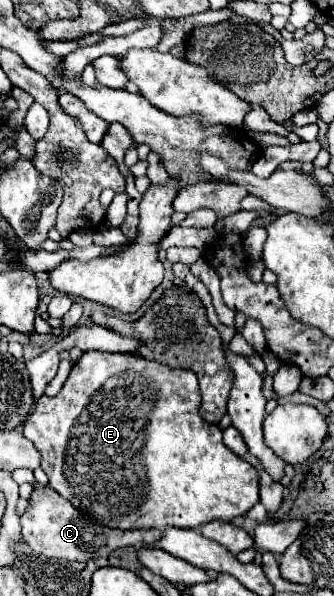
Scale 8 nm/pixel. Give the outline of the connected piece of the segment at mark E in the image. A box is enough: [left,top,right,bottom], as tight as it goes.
[22,350,258,530]

